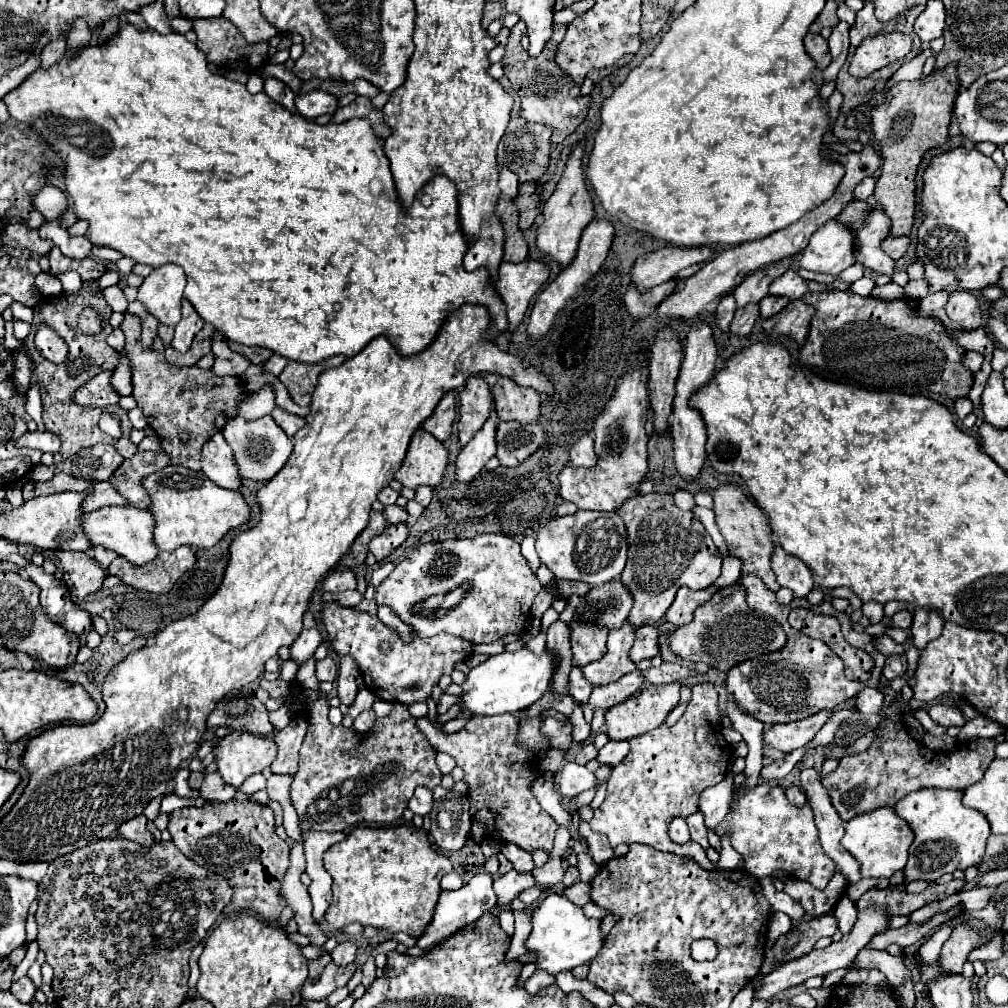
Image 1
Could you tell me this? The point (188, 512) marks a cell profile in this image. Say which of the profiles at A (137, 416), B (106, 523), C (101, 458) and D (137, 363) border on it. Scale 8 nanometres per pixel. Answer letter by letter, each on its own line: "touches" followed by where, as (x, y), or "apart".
A: apart
B: touches (153, 530)
C: apart
D: touches (186, 466)

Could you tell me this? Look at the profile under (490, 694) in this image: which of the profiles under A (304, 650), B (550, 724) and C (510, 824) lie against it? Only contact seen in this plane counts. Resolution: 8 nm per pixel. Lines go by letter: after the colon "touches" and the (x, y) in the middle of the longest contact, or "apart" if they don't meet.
A: apart
B: apart
C: touches (495, 714)

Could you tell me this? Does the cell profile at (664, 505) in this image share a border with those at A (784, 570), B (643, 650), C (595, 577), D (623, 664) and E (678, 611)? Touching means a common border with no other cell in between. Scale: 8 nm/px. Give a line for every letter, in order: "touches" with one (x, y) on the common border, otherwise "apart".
A: apart
B: touches (646, 624)
C: touches (627, 540)
D: touches (631, 625)
E: touches (678, 590)

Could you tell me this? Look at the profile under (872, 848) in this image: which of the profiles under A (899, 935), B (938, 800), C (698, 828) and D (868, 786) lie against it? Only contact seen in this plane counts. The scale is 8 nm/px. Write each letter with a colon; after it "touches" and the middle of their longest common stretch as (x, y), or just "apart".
A: apart
B: touches (912, 832)
C: apart
D: touches (870, 810)

